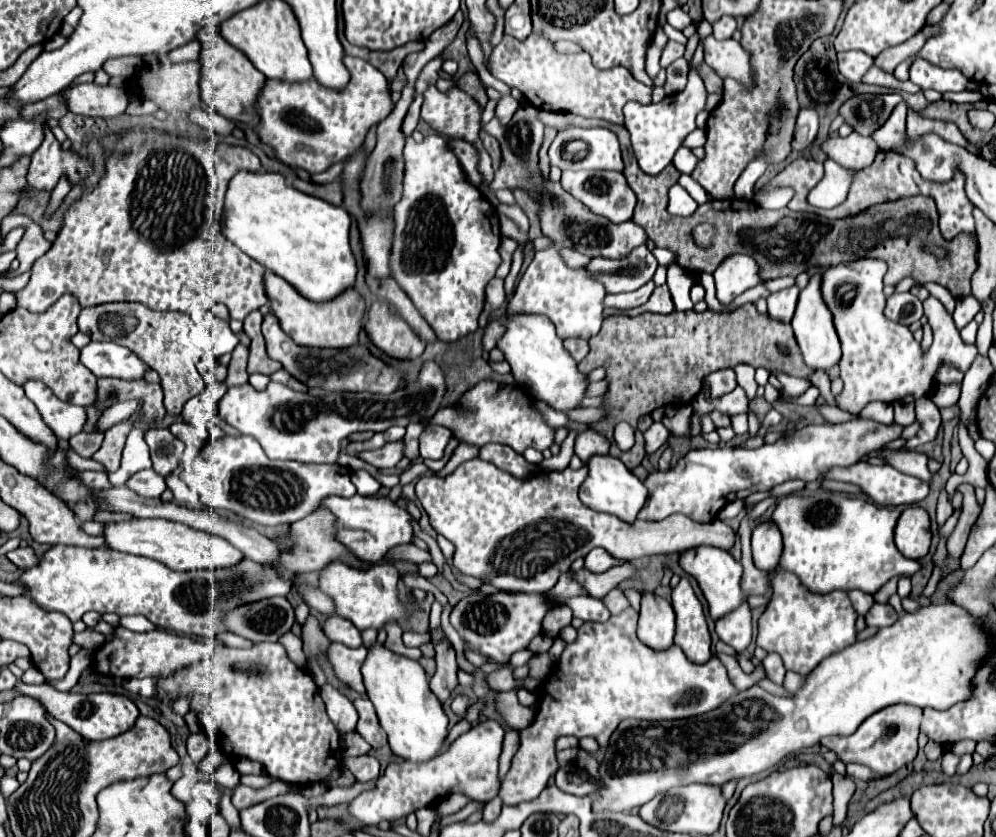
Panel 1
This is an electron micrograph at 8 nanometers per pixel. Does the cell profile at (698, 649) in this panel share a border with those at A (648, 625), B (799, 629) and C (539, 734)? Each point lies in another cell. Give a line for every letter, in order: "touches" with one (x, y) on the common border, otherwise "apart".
A: touches (675, 621)
B: apart
C: touches (689, 657)

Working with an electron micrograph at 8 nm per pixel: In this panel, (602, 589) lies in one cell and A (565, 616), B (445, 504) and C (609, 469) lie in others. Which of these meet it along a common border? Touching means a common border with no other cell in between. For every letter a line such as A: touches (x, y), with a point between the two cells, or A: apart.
A: apart
B: touches (630, 560)
C: apart

